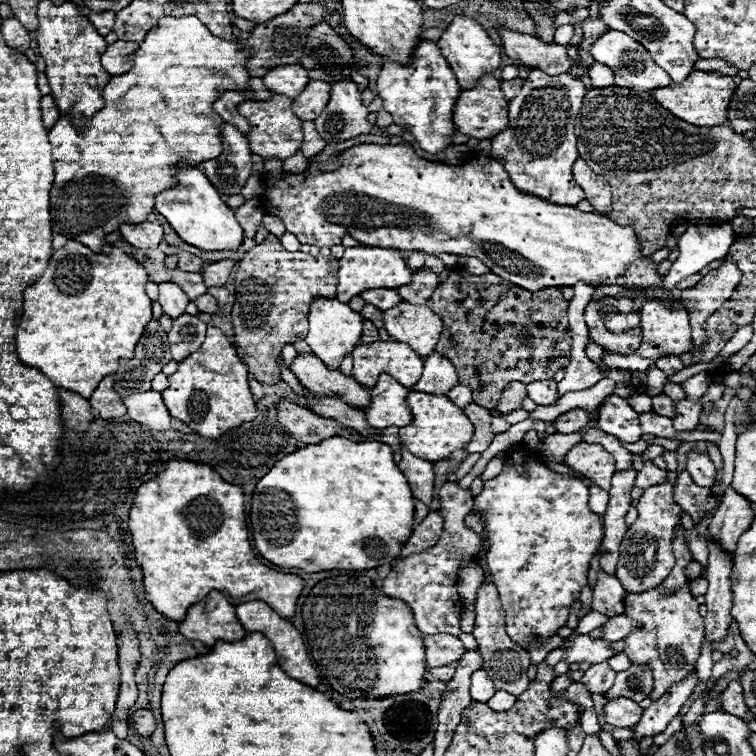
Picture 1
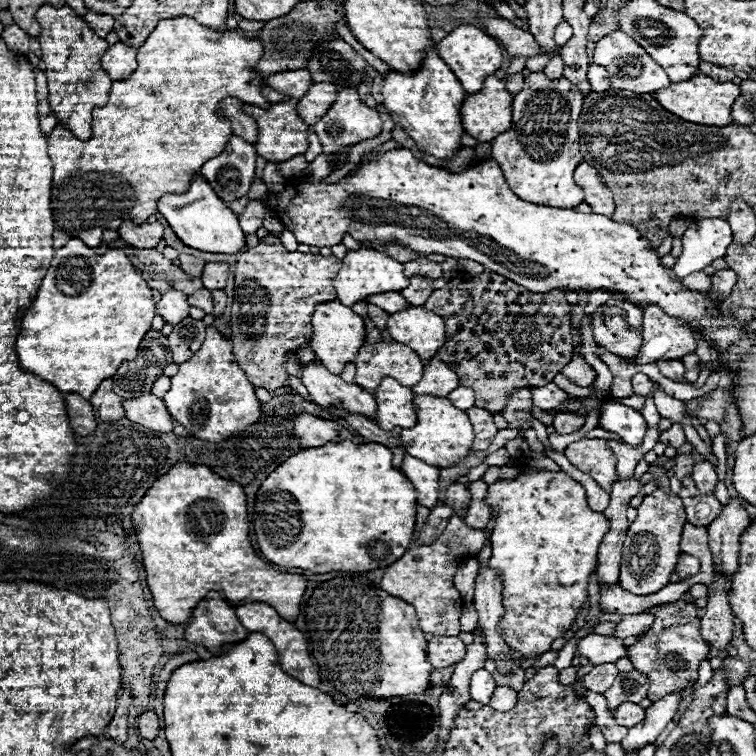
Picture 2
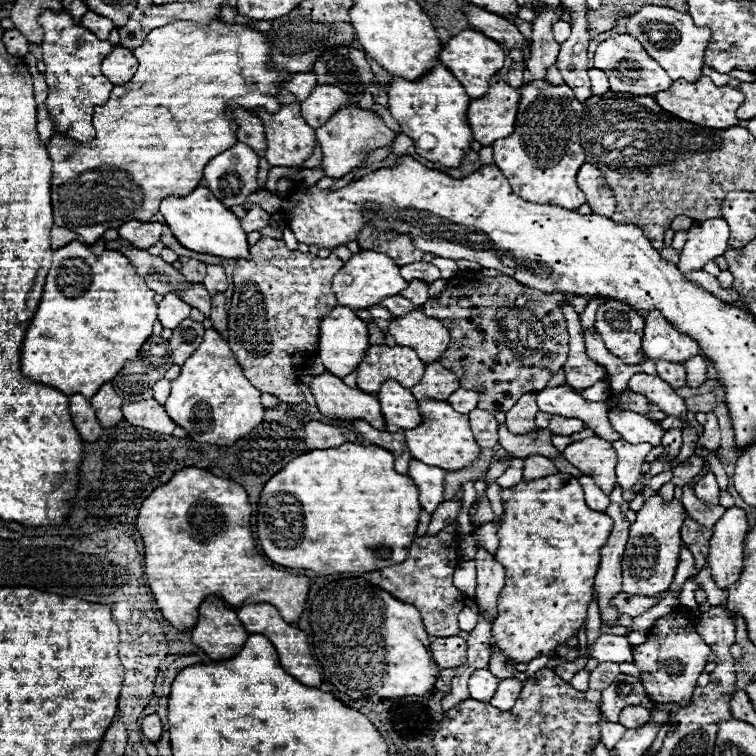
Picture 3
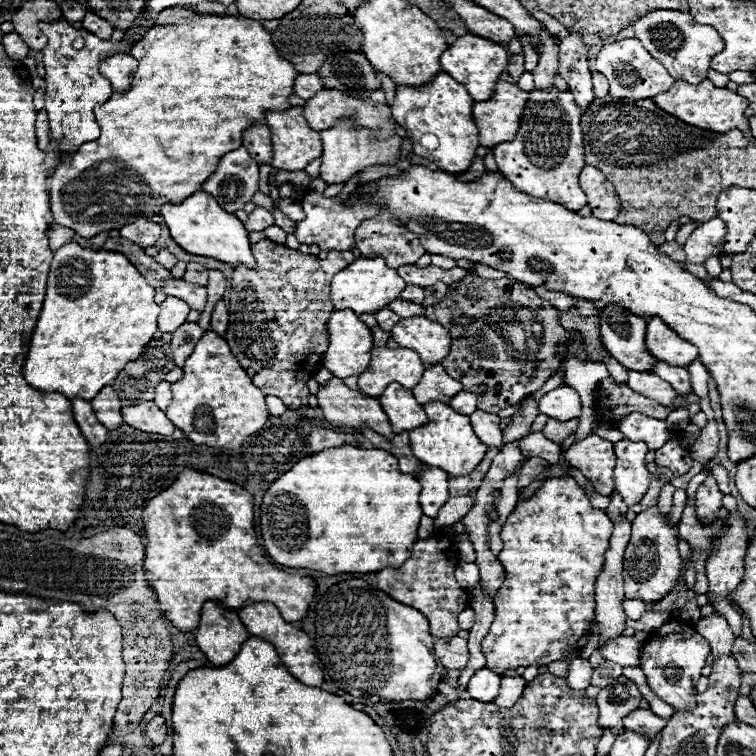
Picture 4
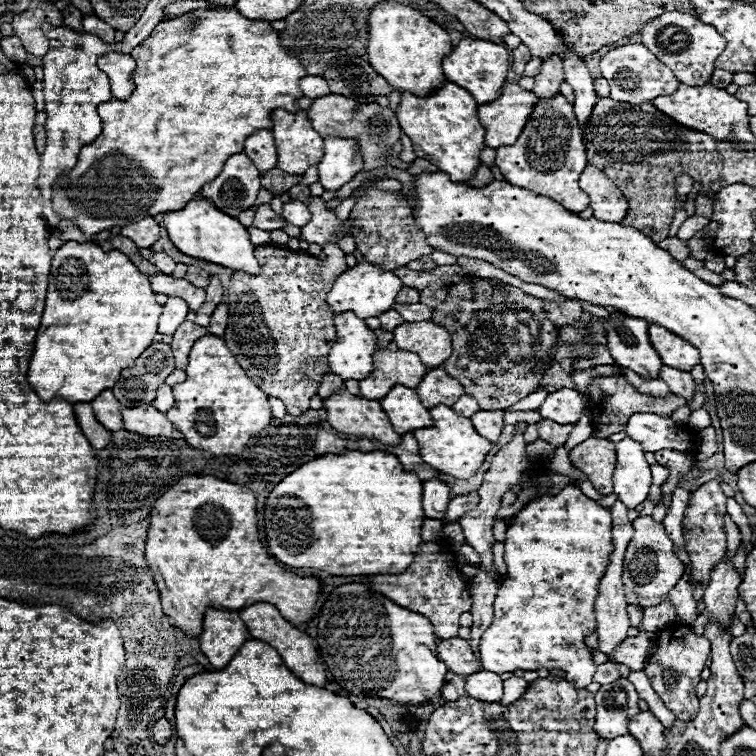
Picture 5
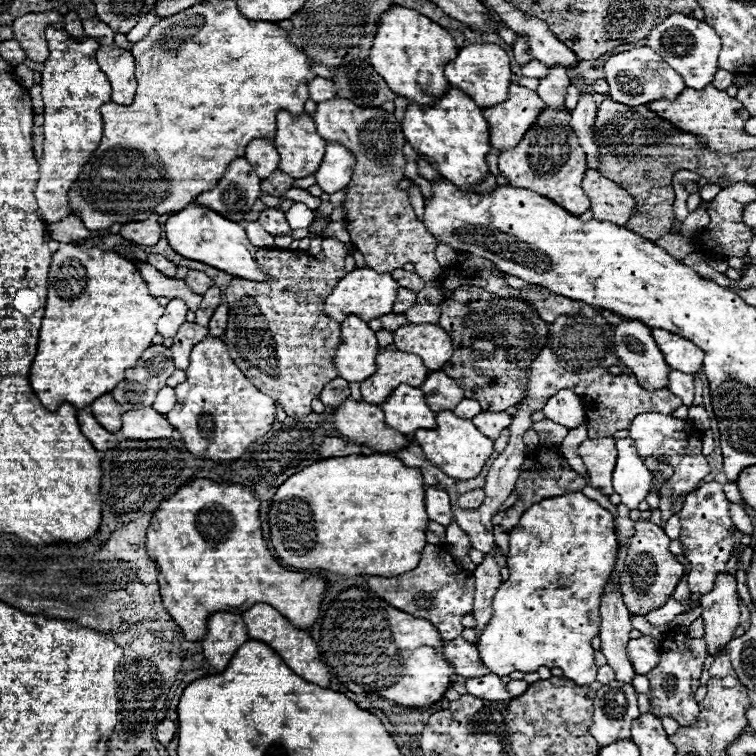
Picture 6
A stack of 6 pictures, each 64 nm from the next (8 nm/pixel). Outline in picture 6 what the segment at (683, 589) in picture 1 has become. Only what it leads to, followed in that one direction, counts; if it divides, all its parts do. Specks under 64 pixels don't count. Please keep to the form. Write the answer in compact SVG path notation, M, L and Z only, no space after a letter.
M668 632L662 640L660 664L648 672L650 680L650 712L654 716L670 716L680 726L688 726L696 720L698 702L694 700L694 692L700 686L698 678L702 674L702 664L706 658L704 638L690 638L686 632Z

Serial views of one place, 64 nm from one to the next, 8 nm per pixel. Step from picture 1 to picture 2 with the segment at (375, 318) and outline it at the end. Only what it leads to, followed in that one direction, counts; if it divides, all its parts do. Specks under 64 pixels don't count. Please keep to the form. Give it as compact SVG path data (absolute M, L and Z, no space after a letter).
M368 304L368 316L370 316L370 320L372 320L380 330L384 330L384 328L386 328L388 312L384 312L382 308L376 308L374 304Z

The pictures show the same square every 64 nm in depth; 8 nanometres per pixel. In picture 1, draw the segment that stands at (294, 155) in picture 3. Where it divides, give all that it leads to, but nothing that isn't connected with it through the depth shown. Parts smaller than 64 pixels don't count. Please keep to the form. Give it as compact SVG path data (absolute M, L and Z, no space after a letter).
M274 94L272 100L262 100L262 102L254 102L254 100L246 100L238 106L238 112L242 116L246 116L250 120L250 148L254 154L270 160L270 158L278 158L278 160L286 160L290 156L294 156L296 152L300 152L302 148L302 120L292 112L292 102L294 98L288 96L280 96Z

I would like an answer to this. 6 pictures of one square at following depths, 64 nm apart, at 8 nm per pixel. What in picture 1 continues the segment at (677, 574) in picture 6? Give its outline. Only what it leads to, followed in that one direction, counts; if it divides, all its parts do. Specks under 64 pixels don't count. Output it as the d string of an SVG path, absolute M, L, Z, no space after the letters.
M670 484L650 486L640 498L636 508L638 508L638 518L628 528L620 546L620 562L616 578L628 592L640 594L660 586L674 568L676 558L672 552L672 540L676 536L676 528L680 526L682 508L674 502L674 490Z

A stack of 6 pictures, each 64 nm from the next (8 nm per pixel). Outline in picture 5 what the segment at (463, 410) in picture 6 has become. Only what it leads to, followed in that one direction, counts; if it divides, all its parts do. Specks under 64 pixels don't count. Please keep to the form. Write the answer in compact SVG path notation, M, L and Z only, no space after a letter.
M462 396L454 406L452 406L452 410L456 412L456 414L460 414L460 416L472 416L472 414L476 414L480 408L478 408L478 402L472 398L472 396Z

